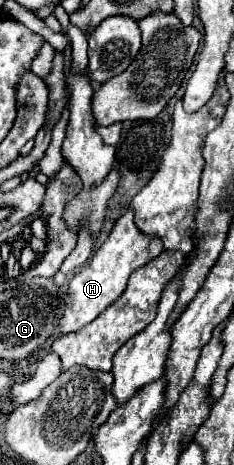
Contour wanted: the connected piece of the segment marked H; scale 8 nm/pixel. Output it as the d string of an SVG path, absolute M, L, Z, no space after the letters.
M128 208L124 212L124 216L120 216L116 220L106 242L90 258L90 264L86 262L80 268L80 272L70 280L68 298L64 300L64 314L60 318L62 334L76 332L82 326L90 324L106 306L110 306L124 292L126 282L136 268L144 266L146 262L150 262L152 258L156 258L164 252L162 240L158 236L152 236L152 234L142 234L136 228L136 224L132 222L132 214L134 214L134 210Z

